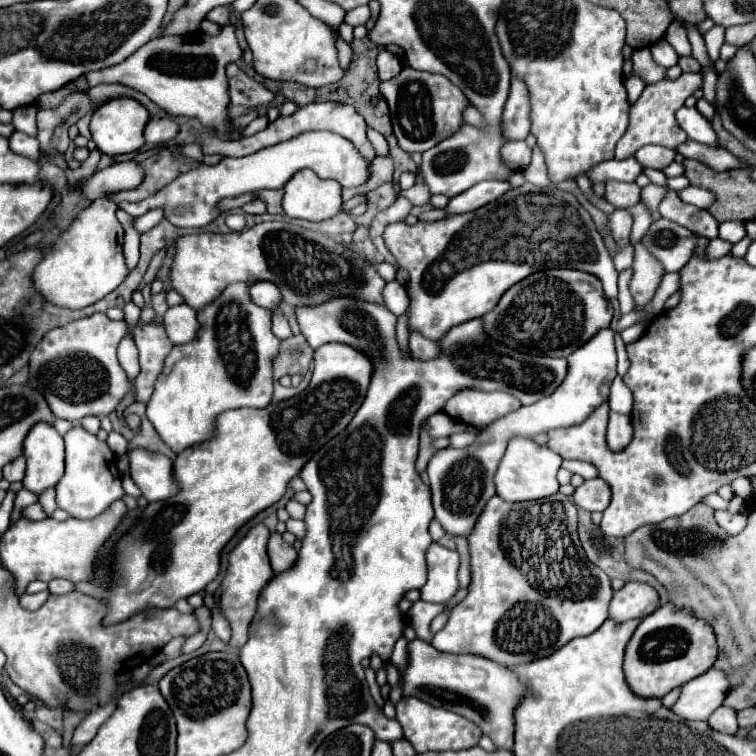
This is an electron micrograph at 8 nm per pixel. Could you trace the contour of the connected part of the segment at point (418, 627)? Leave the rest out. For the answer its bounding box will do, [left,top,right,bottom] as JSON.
[406,599,442,643]

